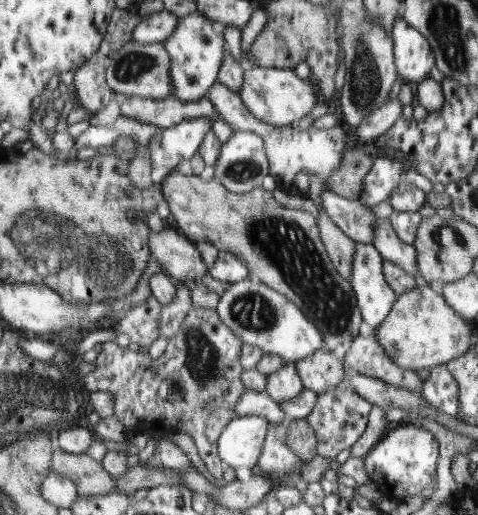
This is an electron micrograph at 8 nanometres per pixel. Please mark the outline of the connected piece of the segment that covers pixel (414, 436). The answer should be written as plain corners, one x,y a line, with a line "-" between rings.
396,424
363,457
370,479
384,491
384,495
406,498
420,492
436,479
439,443
430,430
421,425

